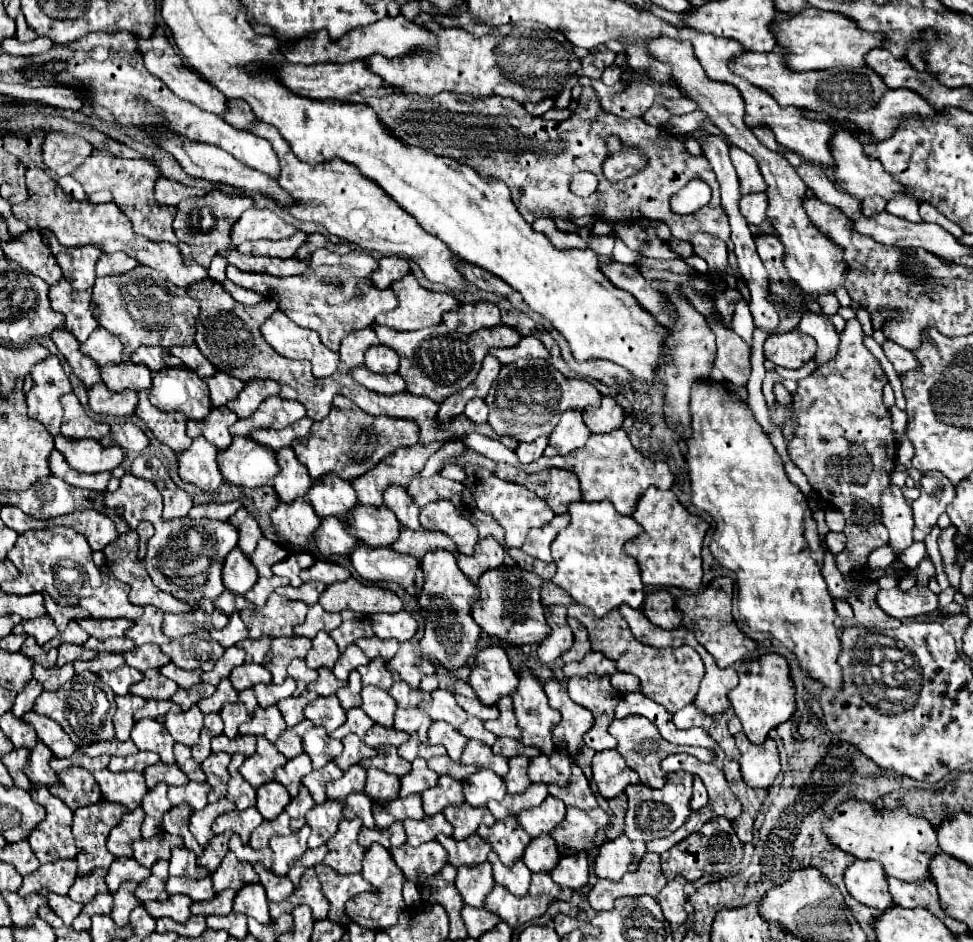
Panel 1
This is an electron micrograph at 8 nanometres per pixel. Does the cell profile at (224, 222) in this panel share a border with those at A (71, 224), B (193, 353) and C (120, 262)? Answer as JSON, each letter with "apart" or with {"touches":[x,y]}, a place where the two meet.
{"A":{"touches":[199,264]},"B":"apart","C":"apart"}

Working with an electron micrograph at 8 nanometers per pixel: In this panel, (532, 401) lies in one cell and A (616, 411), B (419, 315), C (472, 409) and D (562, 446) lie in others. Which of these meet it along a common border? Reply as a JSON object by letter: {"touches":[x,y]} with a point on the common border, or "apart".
{"A":{"touches":[594,405]},"B":"apart","C":{"touches":[487,410]},"D":{"touches":[560,417]}}

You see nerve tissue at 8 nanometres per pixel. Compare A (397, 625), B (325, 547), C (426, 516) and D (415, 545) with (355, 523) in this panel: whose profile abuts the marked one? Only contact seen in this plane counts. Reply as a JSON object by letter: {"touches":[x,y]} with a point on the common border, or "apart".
{"A":"apart","B":{"touches":[349,532]},"C":"apart","D":{"touches":[398,536]}}

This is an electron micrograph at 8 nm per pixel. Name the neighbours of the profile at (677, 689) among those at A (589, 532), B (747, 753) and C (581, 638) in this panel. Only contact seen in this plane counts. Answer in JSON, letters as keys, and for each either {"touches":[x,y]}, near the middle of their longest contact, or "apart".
{"A":{"touches":[592,611]},"B":"apart","C":{"touches":[583,627]}}

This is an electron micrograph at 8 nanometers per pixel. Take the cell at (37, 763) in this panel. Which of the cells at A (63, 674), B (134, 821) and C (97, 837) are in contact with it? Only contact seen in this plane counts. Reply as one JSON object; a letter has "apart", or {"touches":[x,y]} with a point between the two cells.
{"A":"apart","B":"apart","C":"apart"}

